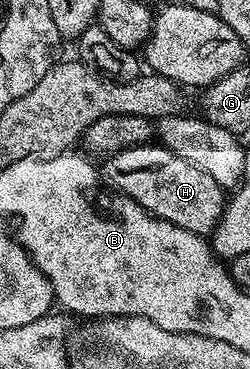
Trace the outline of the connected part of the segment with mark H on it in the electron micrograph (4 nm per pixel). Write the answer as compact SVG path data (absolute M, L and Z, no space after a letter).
M156 142L139 144L113 152L102 164L102 180L121 196L128 196L152 216L182 226L205 238L211 237L220 224L226 203L225 189L206 170L198 170L186 158L178 158L169 148Z

